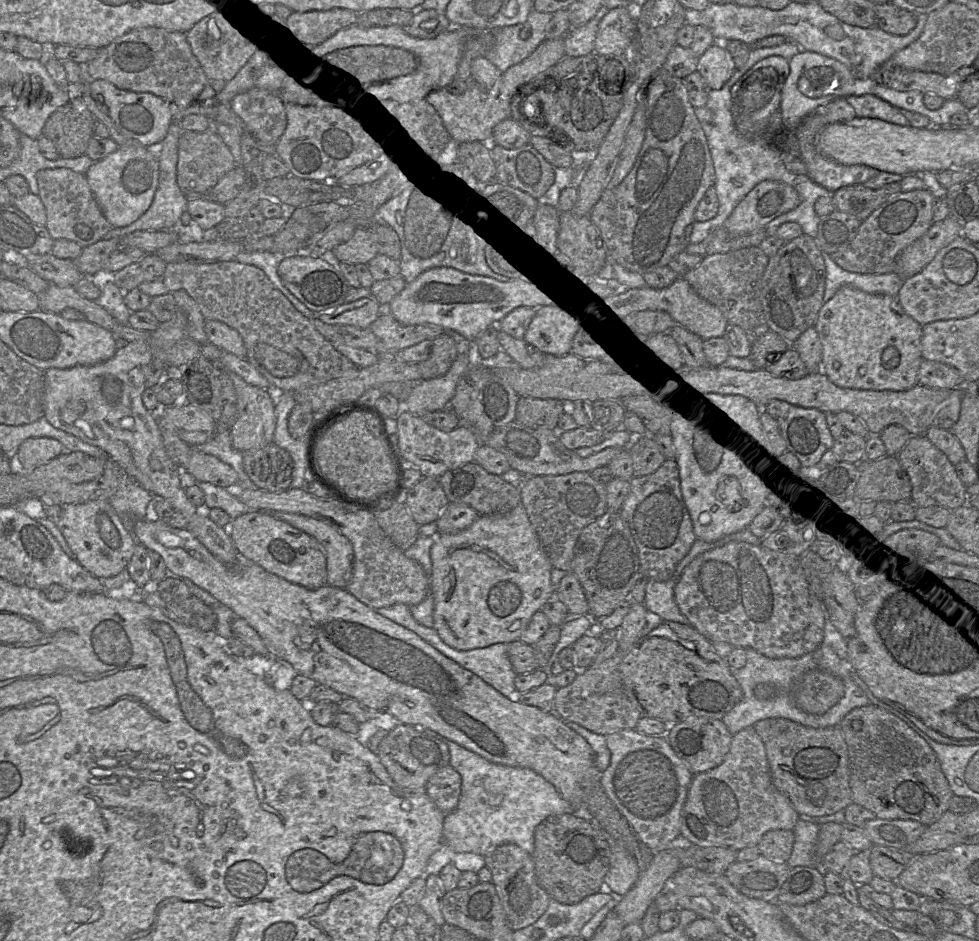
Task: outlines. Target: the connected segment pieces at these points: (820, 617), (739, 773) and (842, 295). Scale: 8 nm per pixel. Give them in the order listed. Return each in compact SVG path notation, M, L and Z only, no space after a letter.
M730 541L721 547L700 554L687 565L681 574L674 587L674 599L682 614L688 619L689 624L710 642L726 642L734 648L753 649L771 659L798 658L810 653L823 643L826 633L829 631L826 607L822 599L811 591L799 557L773 551L762 545Z
M747 727L732 736L730 749L719 766L693 776L681 812L680 837L683 843L701 847L720 846L739 851L757 846L762 836L769 831L793 830L800 817L771 781L765 746L753 727Z
M850 285L840 287L834 296L823 304L821 307L818 318L815 322L815 329L822 345L822 372L829 378L835 385L843 388L860 389L860 390L875 390L875 391L906 391L918 384L919 368L924 360L921 353L921 337L922 325L917 323L913 318L905 313L899 304L897 297L879 294L870 294L859 290Z

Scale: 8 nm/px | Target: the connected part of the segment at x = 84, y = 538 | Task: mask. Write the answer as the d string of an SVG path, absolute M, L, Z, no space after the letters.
M95 500L63 505L55 523L76 561L97 578L113 577L123 571L137 545L136 539L125 528L109 501Z

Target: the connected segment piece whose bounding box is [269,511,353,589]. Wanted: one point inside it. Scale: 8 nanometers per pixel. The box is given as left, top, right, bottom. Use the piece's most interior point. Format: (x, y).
(338, 550)

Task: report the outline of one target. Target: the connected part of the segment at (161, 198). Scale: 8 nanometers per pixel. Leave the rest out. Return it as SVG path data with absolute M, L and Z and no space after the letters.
M172 123L168 129L165 138L157 147L157 156L159 163L159 178L158 185L150 207L133 223L124 227L112 227L106 233L102 240L111 238L121 238L135 231L166 231L172 230L181 215L187 211L188 198L182 192L177 184L177 160L178 160L178 141L184 130L179 123Z

